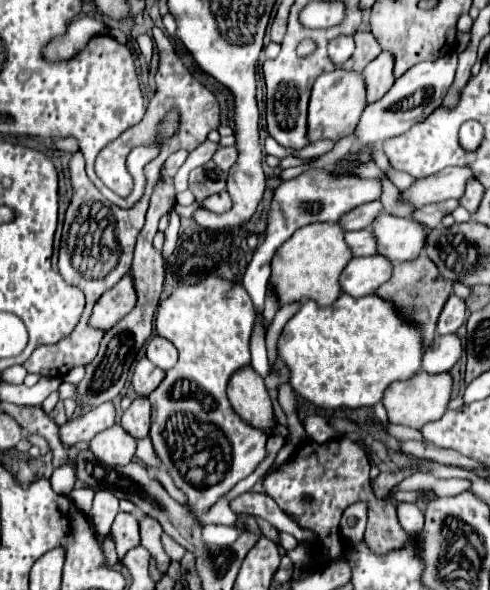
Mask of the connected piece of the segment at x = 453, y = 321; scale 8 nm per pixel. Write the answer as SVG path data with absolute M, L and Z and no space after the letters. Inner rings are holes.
M452 294L442 308L436 330L440 334L454 334L464 322L466 322L466 302L456 294Z

